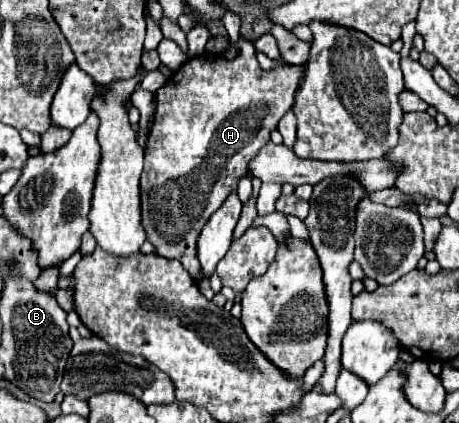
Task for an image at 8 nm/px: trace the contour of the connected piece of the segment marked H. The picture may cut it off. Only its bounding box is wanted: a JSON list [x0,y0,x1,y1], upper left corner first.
[140,34,302,279]

